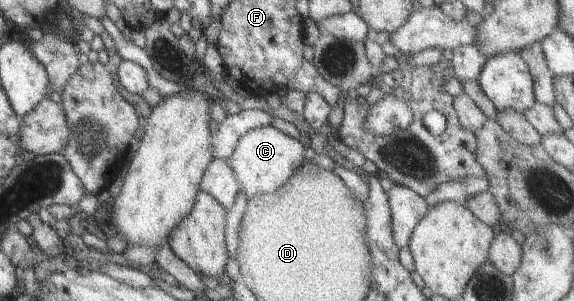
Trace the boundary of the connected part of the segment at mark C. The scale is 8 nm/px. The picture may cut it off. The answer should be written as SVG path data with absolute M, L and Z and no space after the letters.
M260 126L250 131L247 131L236 142L234 149L230 152L230 155L226 158L227 164L231 167L231 172L234 177L239 181L239 192L244 192L247 197L254 194L270 193L277 187L280 187L293 173L295 169L298 169L306 159L304 158L305 147L302 144L284 134L273 126Z

